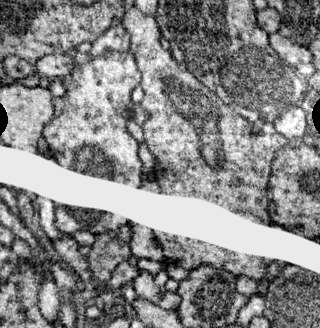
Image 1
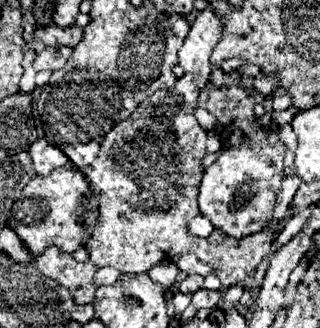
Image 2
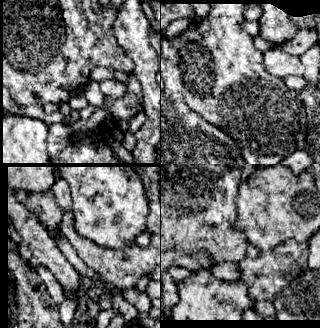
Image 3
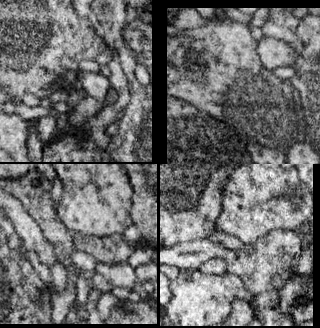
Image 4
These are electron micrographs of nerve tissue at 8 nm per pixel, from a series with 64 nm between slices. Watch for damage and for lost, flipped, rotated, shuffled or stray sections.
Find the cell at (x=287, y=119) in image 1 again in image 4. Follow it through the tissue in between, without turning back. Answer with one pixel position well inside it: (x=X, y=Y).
(x=304, y=159)

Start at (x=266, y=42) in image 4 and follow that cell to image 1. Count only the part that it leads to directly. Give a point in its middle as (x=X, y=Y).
(x=294, y=54)

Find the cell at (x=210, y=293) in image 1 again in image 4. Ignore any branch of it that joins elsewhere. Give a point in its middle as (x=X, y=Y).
(x=198, y=300)

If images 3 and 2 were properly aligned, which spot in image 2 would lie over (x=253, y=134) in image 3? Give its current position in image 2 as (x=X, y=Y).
(x=87, y=127)

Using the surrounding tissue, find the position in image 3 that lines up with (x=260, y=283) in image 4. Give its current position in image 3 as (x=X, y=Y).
(x=267, y=290)

